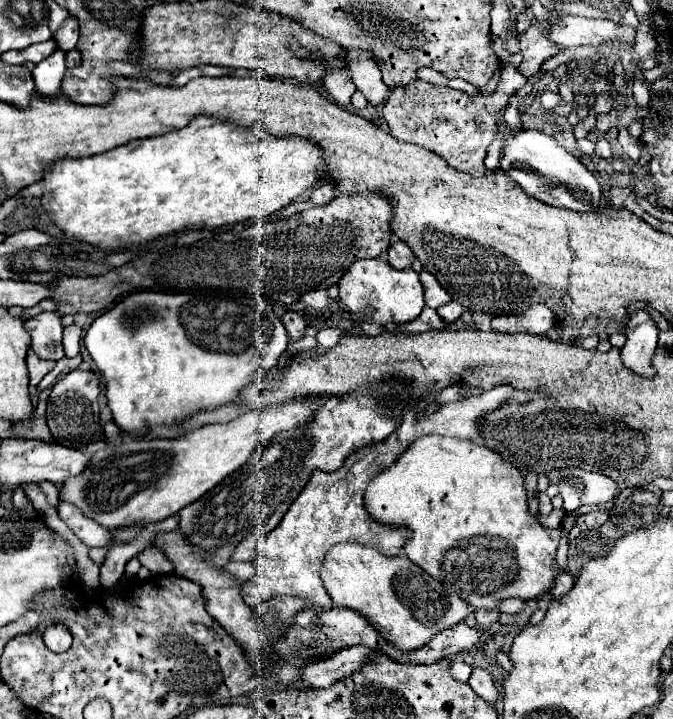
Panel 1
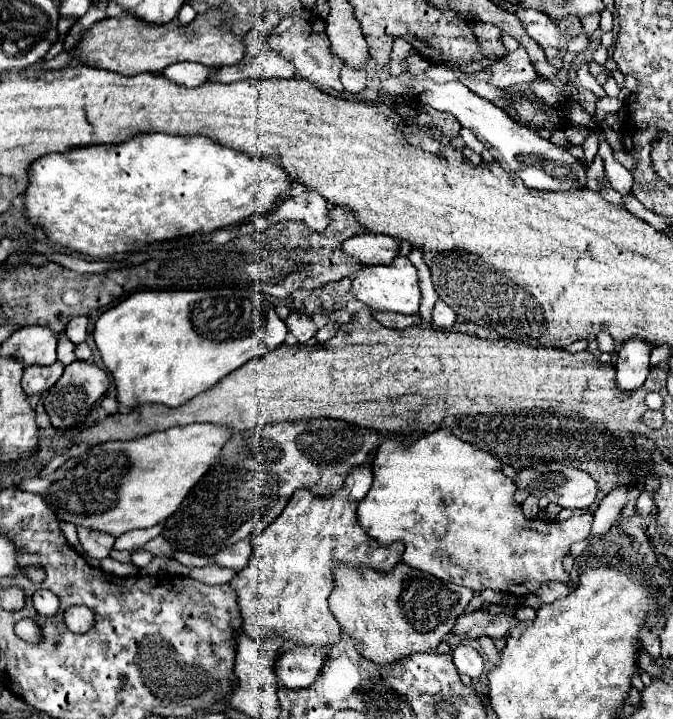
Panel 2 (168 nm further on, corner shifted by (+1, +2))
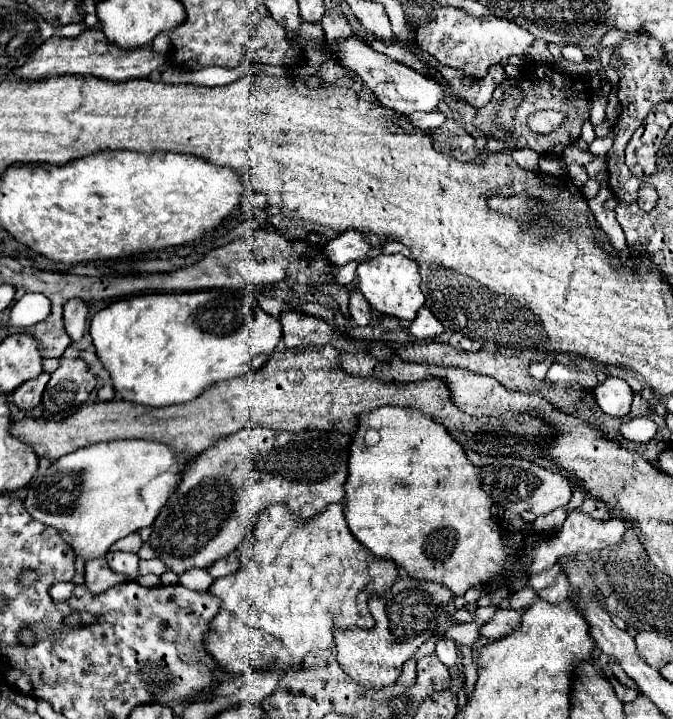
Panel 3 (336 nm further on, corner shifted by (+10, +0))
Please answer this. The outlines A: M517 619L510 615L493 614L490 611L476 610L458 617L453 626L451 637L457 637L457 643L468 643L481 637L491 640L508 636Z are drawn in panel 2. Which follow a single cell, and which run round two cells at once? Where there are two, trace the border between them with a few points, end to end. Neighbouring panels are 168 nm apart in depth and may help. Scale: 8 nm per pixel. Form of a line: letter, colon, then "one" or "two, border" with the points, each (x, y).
A: one

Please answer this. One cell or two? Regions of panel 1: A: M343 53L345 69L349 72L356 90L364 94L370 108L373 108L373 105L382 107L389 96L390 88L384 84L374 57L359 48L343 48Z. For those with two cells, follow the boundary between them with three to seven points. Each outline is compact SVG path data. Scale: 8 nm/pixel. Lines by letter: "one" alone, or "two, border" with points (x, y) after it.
A: one

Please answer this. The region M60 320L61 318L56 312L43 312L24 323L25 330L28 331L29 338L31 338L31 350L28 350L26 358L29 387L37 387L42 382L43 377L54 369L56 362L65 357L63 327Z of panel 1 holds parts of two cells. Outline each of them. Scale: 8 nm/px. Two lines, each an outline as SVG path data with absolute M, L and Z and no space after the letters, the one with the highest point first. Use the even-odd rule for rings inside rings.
M43 312L25 321L25 330L31 338L31 351L39 359L58 362L65 357L63 327L60 320L56 312Z
M28 350L26 363L29 371L29 387L37 387L42 382L43 377L56 365L54 361L39 359L31 350Z

